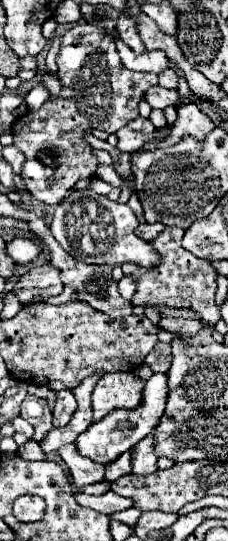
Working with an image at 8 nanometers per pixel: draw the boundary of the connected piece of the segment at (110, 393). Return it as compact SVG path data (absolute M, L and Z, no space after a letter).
M133 372L125 374L103 374L93 390L93 422L101 420L117 408L133 410L141 404L141 394L145 380L137 378Z

